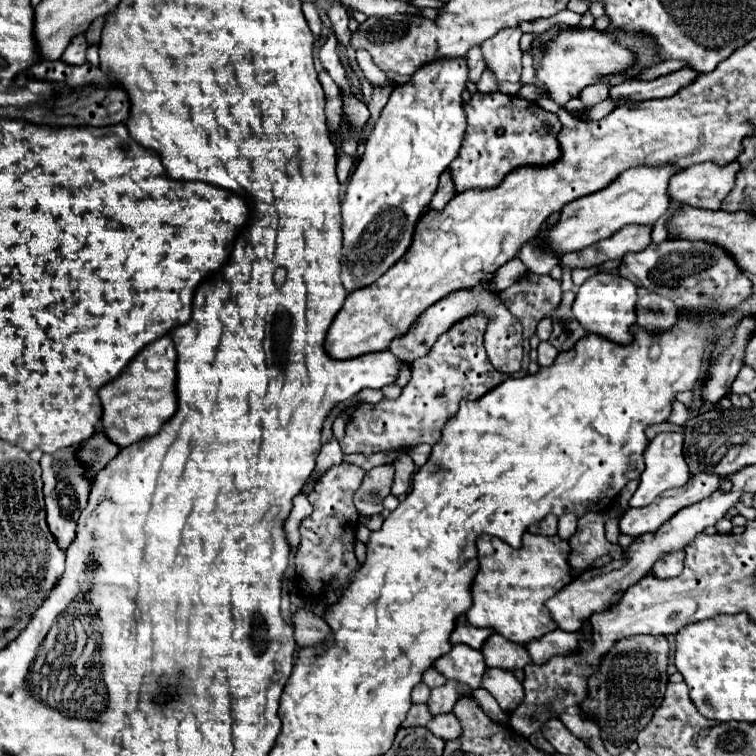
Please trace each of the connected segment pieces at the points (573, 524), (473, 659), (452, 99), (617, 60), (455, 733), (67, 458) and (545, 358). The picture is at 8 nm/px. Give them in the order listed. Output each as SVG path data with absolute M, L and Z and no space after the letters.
M573 513L559 517L559 537L569 539L575 531L577 531L577 517Z
M455 645L447 655L435 661L435 669L439 669L447 679L467 683L475 689L481 687L481 677L485 671L483 653L467 645Z
M457 57L427 63L411 75L409 83L395 85L341 201L341 283L349 293L375 283L407 253L415 223L437 191L439 175L459 153L467 127L461 101L465 81L467 61Z
M575 25L571 29L559 31L551 41L547 41L543 45L543 59L541 59L541 67L537 71L537 79L547 85L549 93L541 93L535 85L523 85L519 95L529 101L537 101L539 95L547 95L551 101L565 107L567 101L573 97L579 97L579 93L587 85L591 85L593 79L599 79L603 75L623 73L629 67L633 67L633 51L627 49L625 45L617 43L611 33L599 31L595 27L583 29L583 27Z
M443 713L443 715L435 715L429 725L427 725L435 735L439 735L441 739L445 741L451 741L451 739L459 739L459 733L461 731L461 723L459 719L453 715L453 713Z
M75 447L59 449L51 455L41 457L41 469L43 469L43 483L45 483L45 505L47 505L47 525L51 527L51 533L55 535L55 541L63 551L73 543L75 539L75 527L77 519L87 507L91 485L83 475L83 467L79 467L79 461L75 459Z
M543 341L543 343L539 343L539 365L541 367L549 367L549 365L553 365L553 361L555 361L555 357L557 357L557 351L547 343L547 341Z

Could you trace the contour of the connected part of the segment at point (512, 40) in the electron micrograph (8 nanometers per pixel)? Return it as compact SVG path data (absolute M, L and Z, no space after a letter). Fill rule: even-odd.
M505 27L481 43L485 63L499 81L521 81L521 35L519 27Z

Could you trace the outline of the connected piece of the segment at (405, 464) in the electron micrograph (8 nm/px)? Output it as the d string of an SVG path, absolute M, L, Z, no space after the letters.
M399 453L399 457L393 463L393 467L395 467L395 481L393 481L391 493L399 497L399 495L407 493L407 489L411 485L411 477L415 473L415 463L409 457L409 453Z

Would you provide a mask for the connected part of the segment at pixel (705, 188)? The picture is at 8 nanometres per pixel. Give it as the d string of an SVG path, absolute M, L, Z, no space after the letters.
M707 161L689 169L683 169L669 182L671 200L701 209L719 209L723 199L735 187L735 175L739 163L727 163L723 167Z

